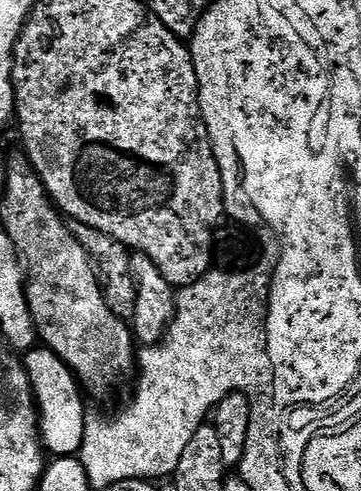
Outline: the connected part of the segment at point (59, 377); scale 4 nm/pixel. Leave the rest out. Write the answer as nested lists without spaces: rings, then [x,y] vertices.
[[[45,348],[25,351],[24,365],[34,389],[34,400],[38,404],[43,447],[54,456],[77,455],[82,448],[88,413],[86,414],[86,406],[82,403],[83,387],[75,378],[74,371],[68,369],[60,356]]]

